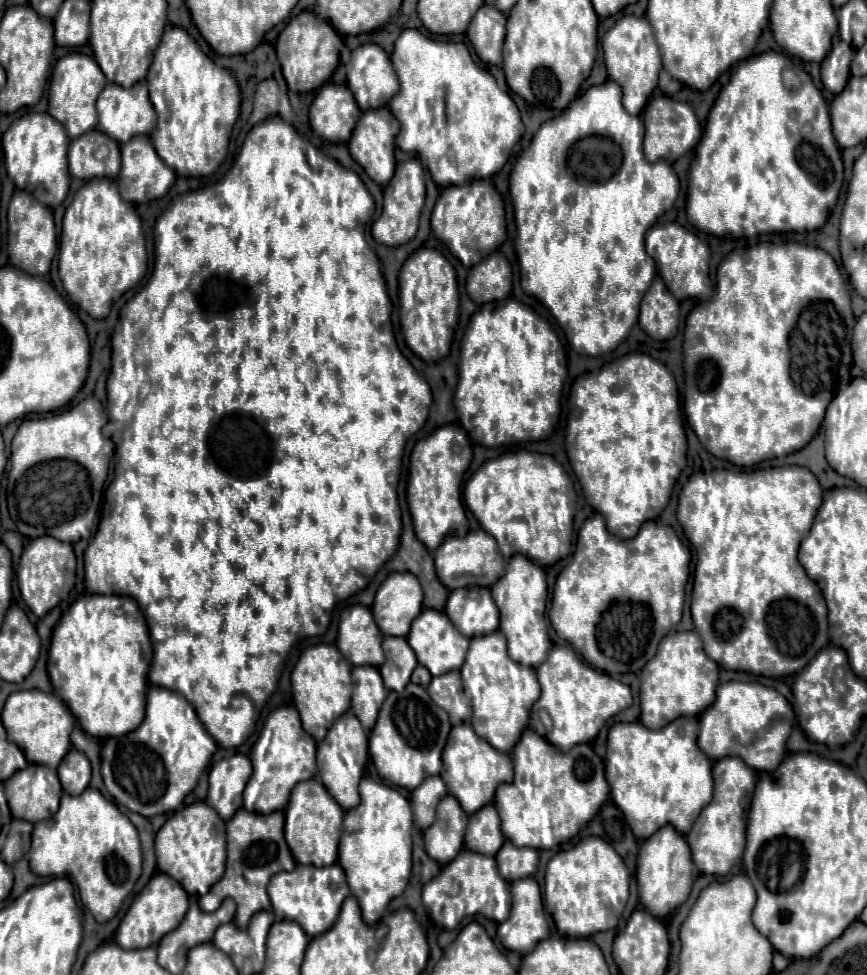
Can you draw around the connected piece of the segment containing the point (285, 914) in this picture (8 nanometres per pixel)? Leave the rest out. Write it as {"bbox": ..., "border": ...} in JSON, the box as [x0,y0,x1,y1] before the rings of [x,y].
{"bbox":[267,864,349,938],"border":[[[297,864],[291,872],[279,872],[269,880],[267,894],[271,898],[271,906],[275,912],[275,920],[291,920],[297,922],[309,938],[327,932],[341,910],[341,904],[345,896],[349,896],[349,886],[345,880],[345,872],[339,864],[327,866],[327,868],[315,868],[315,866],[303,866]]]}

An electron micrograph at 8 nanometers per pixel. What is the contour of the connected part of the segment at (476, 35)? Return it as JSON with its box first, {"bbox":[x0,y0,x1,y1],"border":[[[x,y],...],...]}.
{"bbox":[467,4,505,64],"border":[[[483,4],[467,28],[467,38],[471,40],[477,56],[487,64],[501,64],[505,22],[505,14],[489,4]]]}

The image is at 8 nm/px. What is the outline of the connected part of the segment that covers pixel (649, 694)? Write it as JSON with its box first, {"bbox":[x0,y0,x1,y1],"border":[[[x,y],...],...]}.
{"bbox":[641,632,719,728],"border":[[[669,632],[661,640],[657,656],[645,664],[641,680],[641,722],[647,728],[663,728],[677,716],[699,716],[715,700],[719,666],[705,654],[697,632]]]}

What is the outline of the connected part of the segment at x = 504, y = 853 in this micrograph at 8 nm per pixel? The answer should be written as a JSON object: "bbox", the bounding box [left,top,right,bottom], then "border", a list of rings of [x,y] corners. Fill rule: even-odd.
{"bbox":[495,840,539,882],"border":[[[507,840],[501,846],[501,852],[497,852],[495,860],[497,860],[501,876],[505,876],[507,882],[513,882],[519,878],[533,876],[533,872],[537,870],[539,854],[533,848],[517,848],[517,846],[509,844],[509,840]]]}

